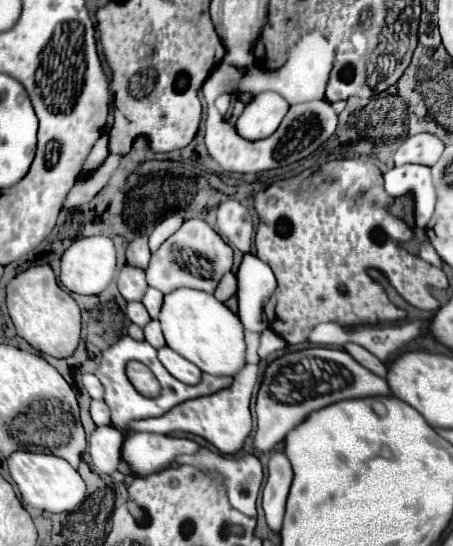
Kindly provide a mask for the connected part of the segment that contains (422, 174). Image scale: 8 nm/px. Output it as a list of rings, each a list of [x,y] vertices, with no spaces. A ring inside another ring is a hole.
[[[400,165],[394,167],[392,171],[388,171],[384,175],[386,181],[386,193],[392,197],[404,197],[404,195],[412,195],[414,197],[414,219],[416,219],[416,227],[424,229],[428,219],[432,217],[435,208],[435,187],[432,185],[432,177],[430,177],[430,167],[426,165]]]

